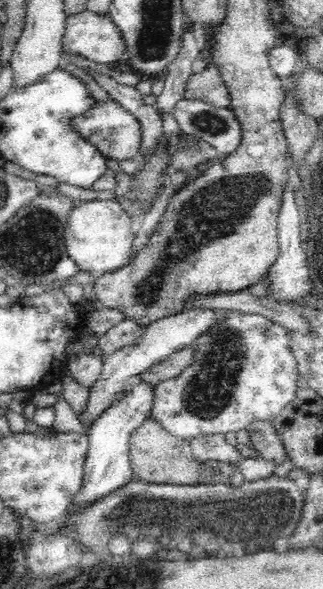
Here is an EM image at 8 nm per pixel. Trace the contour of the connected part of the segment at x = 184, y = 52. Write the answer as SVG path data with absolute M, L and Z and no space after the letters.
M184 24L181 42L178 55L164 69L163 91L152 100L158 113L162 110L172 113L178 101L184 98L188 78L193 74L192 65L200 54L192 25Z

